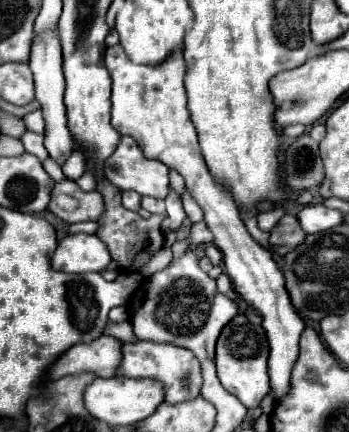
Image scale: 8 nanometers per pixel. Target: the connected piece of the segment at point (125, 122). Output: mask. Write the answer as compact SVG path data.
M120 44L106 50L106 68L112 76L112 126L122 136L138 140L146 158L156 158L168 168L176 170L184 180L190 196L204 212L204 222L214 234L214 246L224 254L226 274L232 280L234 290L262 316L262 328L266 330L270 344L268 376L274 402L280 402L290 392L290 374L298 360L298 340L304 330L304 320L290 302L284 288L284 274L272 260L272 254L262 248L246 230L240 212L232 196L214 182L206 168L204 156L198 146L198 134L190 120L184 88L184 58L182 50L174 50L164 62L156 66L134 64Z

